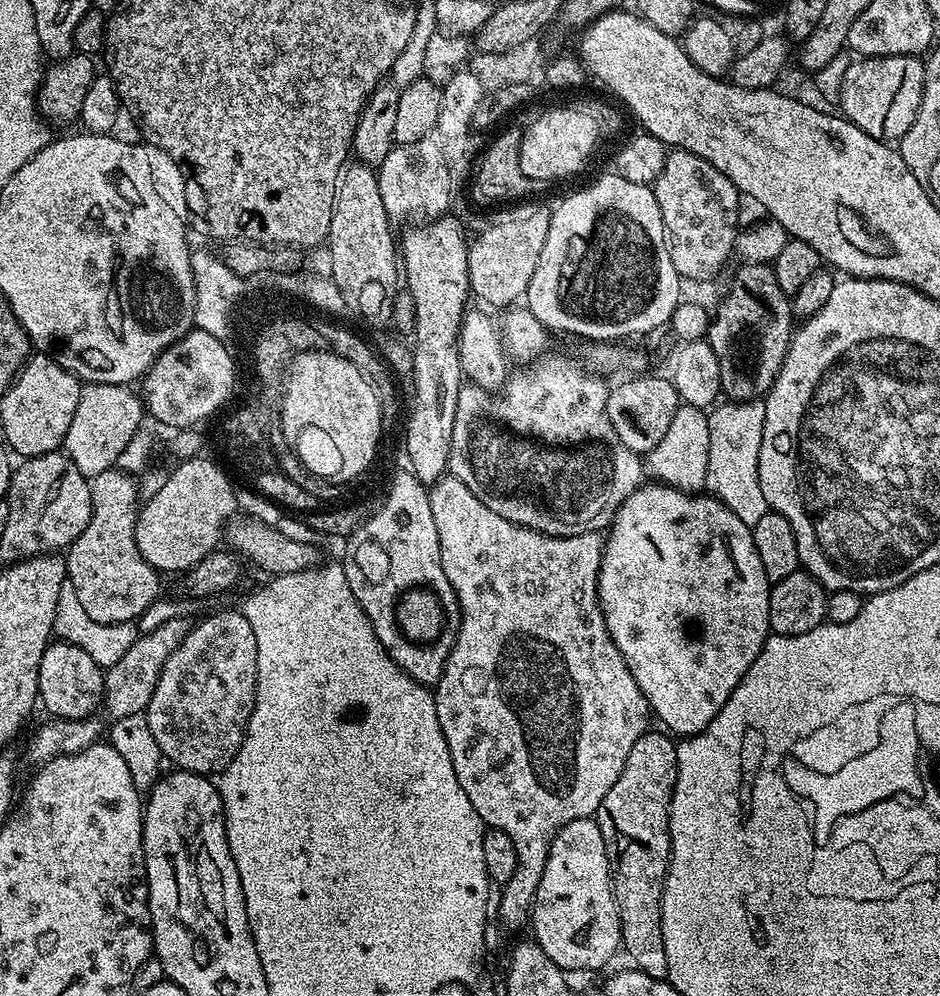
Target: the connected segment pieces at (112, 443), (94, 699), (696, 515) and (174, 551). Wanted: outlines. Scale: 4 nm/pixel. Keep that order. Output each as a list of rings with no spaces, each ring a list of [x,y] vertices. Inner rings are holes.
[[[84,384],[81,387],[78,410],[74,410],[74,422],[70,422],[62,448],[84,476],[95,478],[113,467],[126,444],[141,430],[140,419],[145,419],[146,409],[141,397],[132,391],[126,384]]]
[[[63,642],[49,643],[47,650],[42,654],[42,662],[40,663],[38,700],[41,705],[45,704],[52,711],[53,717],[61,720],[82,720],[91,717],[95,713],[92,711],[101,707],[103,695],[104,672],[96,665],[94,658],[90,658],[90,654],[86,654],[86,650]]]
[[[659,482],[641,483],[625,500],[620,501],[615,512],[616,517],[612,520],[612,529],[609,530],[608,536],[606,532],[603,537],[604,553],[596,587],[600,599],[600,611],[604,613],[604,621],[610,638],[625,663],[628,664],[628,673],[640,687],[651,715],[655,719],[657,716],[665,724],[661,725],[677,737],[694,736],[704,730],[706,725],[716,717],[718,710],[722,710],[722,706],[728,701],[730,694],[746,674],[746,670],[750,670],[750,666],[758,658],[762,646],[770,635],[768,626],[770,582],[766,578],[766,570],[762,570],[762,558],[758,558],[758,550],[754,550],[752,529],[749,524],[742,522],[742,518],[738,518],[738,514],[730,511],[715,496],[679,492],[677,488],[670,488],[667,484]]]
[[[193,458],[190,460],[180,460],[177,463],[177,468],[165,478],[160,484],[160,489],[149,498],[148,501],[143,501],[142,507],[139,509],[136,518],[136,545],[142,554],[142,558],[146,558],[146,562],[150,567],[155,568],[161,574],[167,572],[177,572],[183,574],[188,569],[193,568],[198,562],[202,562],[202,558],[206,558],[211,552],[217,551],[221,547],[222,537],[226,532],[226,525],[237,515],[236,512],[236,492],[232,489],[232,484],[228,481],[228,476],[215,464],[212,460],[204,460],[205,458]]]

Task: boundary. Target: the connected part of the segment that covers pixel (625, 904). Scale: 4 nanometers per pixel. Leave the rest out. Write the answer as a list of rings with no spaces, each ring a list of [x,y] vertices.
[[[649,730],[642,734],[642,738],[638,738],[638,742],[634,742],[630,754],[626,757],[626,766],[622,766],[622,774],[618,774],[618,782],[614,782],[614,786],[610,790],[610,794],[606,794],[602,805],[603,815],[608,815],[610,823],[616,826],[616,832],[620,836],[625,836],[624,845],[620,848],[620,857],[614,860],[614,891],[616,893],[616,905],[618,906],[618,918],[620,919],[620,942],[623,951],[628,951],[628,956],[633,960],[635,971],[645,972],[650,978],[655,980],[667,980],[668,967],[666,966],[666,948],[662,942],[662,894],[664,893],[664,879],[668,876],[668,861],[672,859],[672,835],[668,832],[668,809],[672,806],[672,791],[676,785],[676,746],[677,741],[673,739],[667,731]]]

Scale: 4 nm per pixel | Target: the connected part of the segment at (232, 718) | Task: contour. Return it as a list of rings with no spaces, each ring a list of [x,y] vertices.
[[[243,611],[216,612],[193,626],[178,650],[166,658],[158,686],[154,686],[154,698],[150,698],[146,709],[150,732],[160,748],[161,757],[181,772],[223,772],[242,746],[244,729],[248,727],[256,705],[257,670],[258,646],[254,642],[254,630],[250,630],[250,622],[246,622]]]

